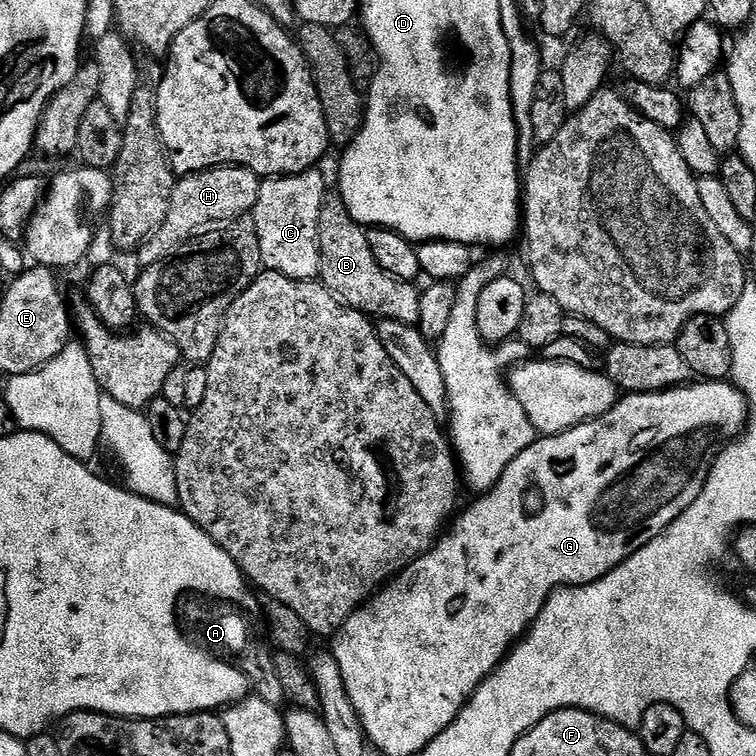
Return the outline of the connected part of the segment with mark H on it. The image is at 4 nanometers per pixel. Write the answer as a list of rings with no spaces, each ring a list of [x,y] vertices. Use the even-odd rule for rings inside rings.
[[[225,166],[222,168],[207,168],[201,172],[192,172],[189,176],[179,177],[172,185],[172,199],[168,202],[168,213],[164,219],[164,224],[160,231],[155,233],[154,238],[139,249],[141,265],[147,266],[163,260],[169,252],[180,247],[185,240],[192,239],[193,236],[211,229],[213,226],[220,226],[223,220],[232,220],[235,216],[251,213],[256,204],[256,198],[260,193],[261,177],[248,168],[237,168],[235,166]]]

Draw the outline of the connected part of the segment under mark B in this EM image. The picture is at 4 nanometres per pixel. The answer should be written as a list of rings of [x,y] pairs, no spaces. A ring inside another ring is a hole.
[[[325,207],[318,220],[318,249],[320,252],[318,279],[320,283],[329,288],[332,291],[332,295],[340,303],[347,308],[353,308],[364,313],[369,318],[375,317],[374,314],[377,312],[377,317],[380,320],[397,320],[403,324],[416,326],[419,322],[419,300],[421,295],[418,288],[415,288],[417,285],[412,282],[398,280],[388,272],[382,271],[374,258],[372,247],[368,245],[368,232],[348,215],[348,211],[344,207],[335,207]]]

